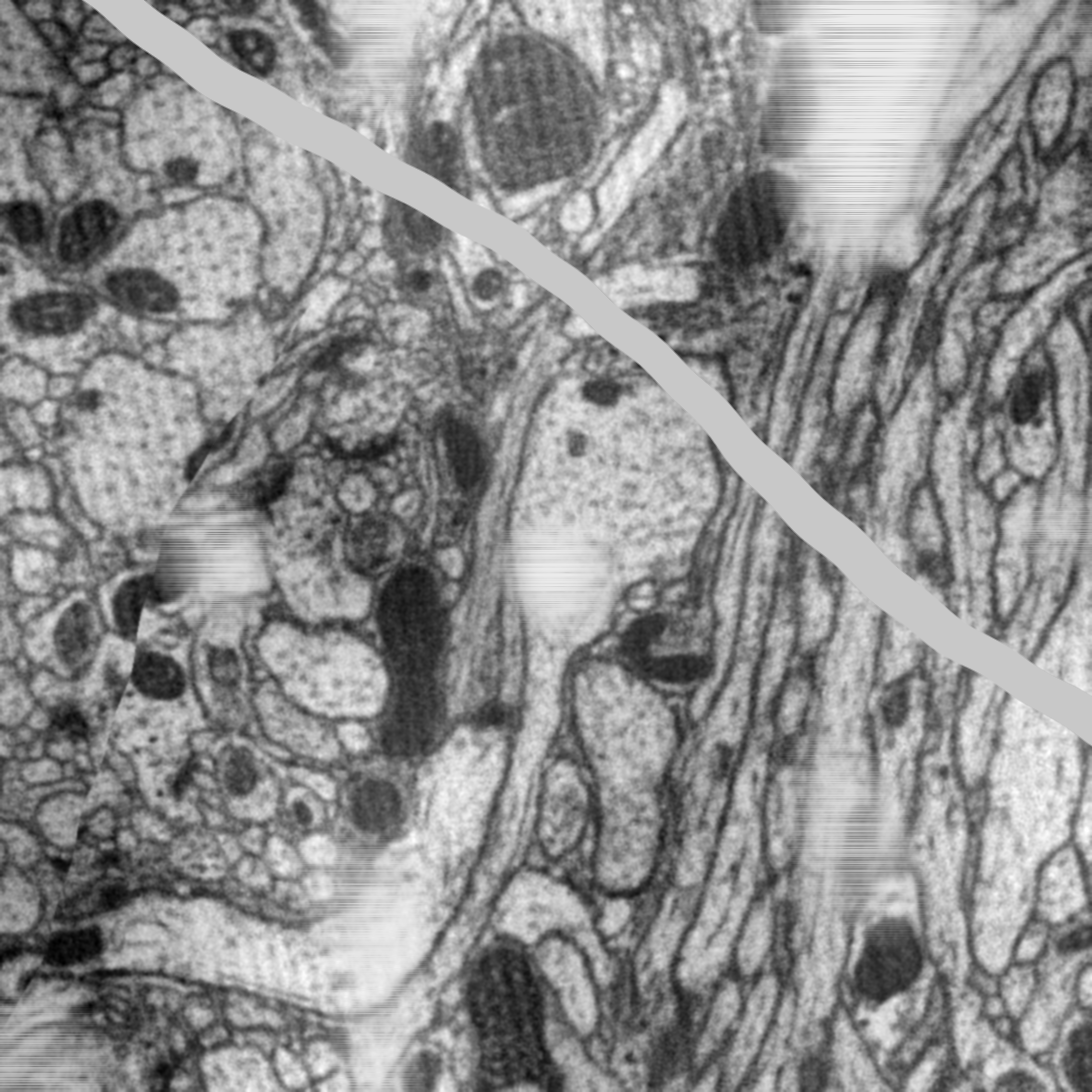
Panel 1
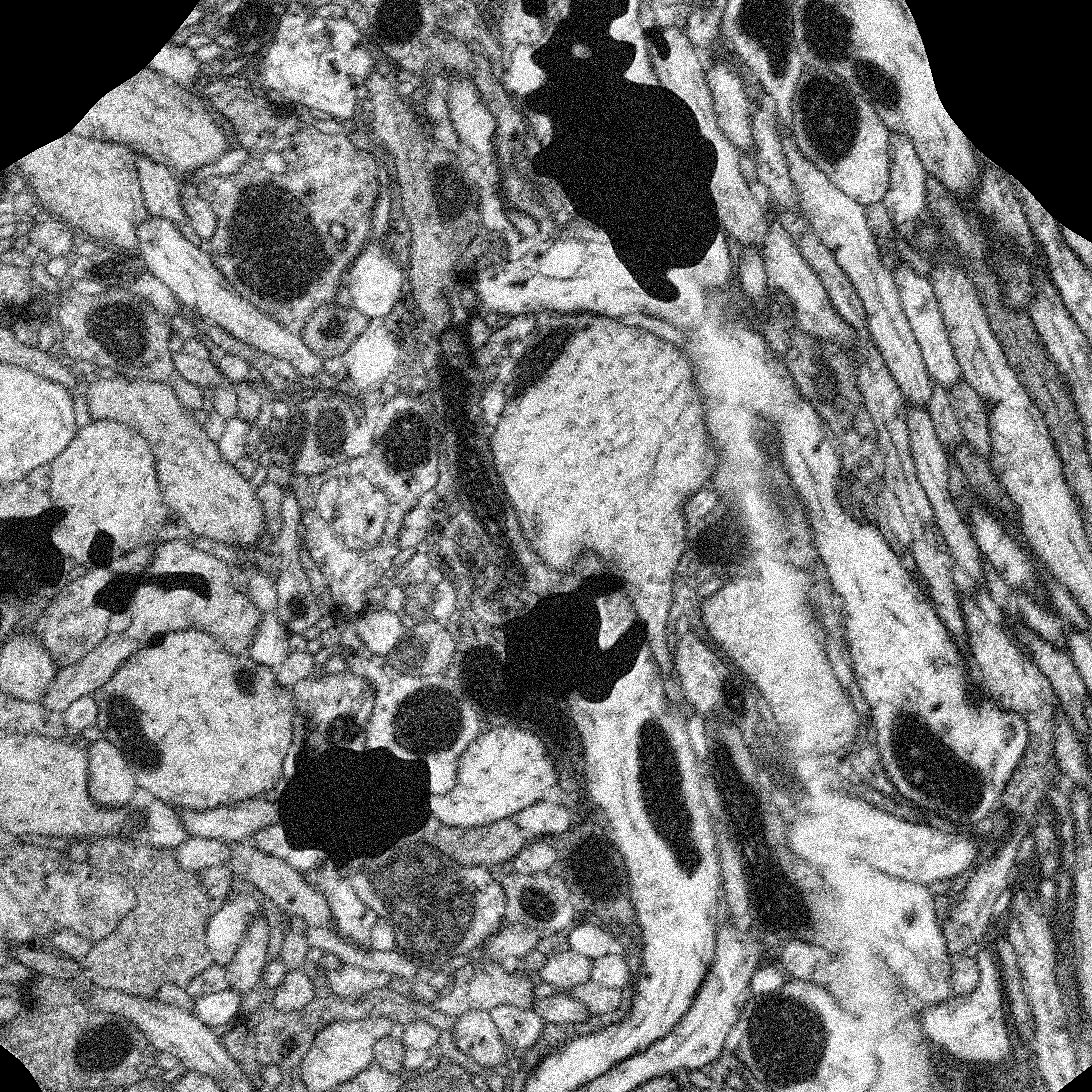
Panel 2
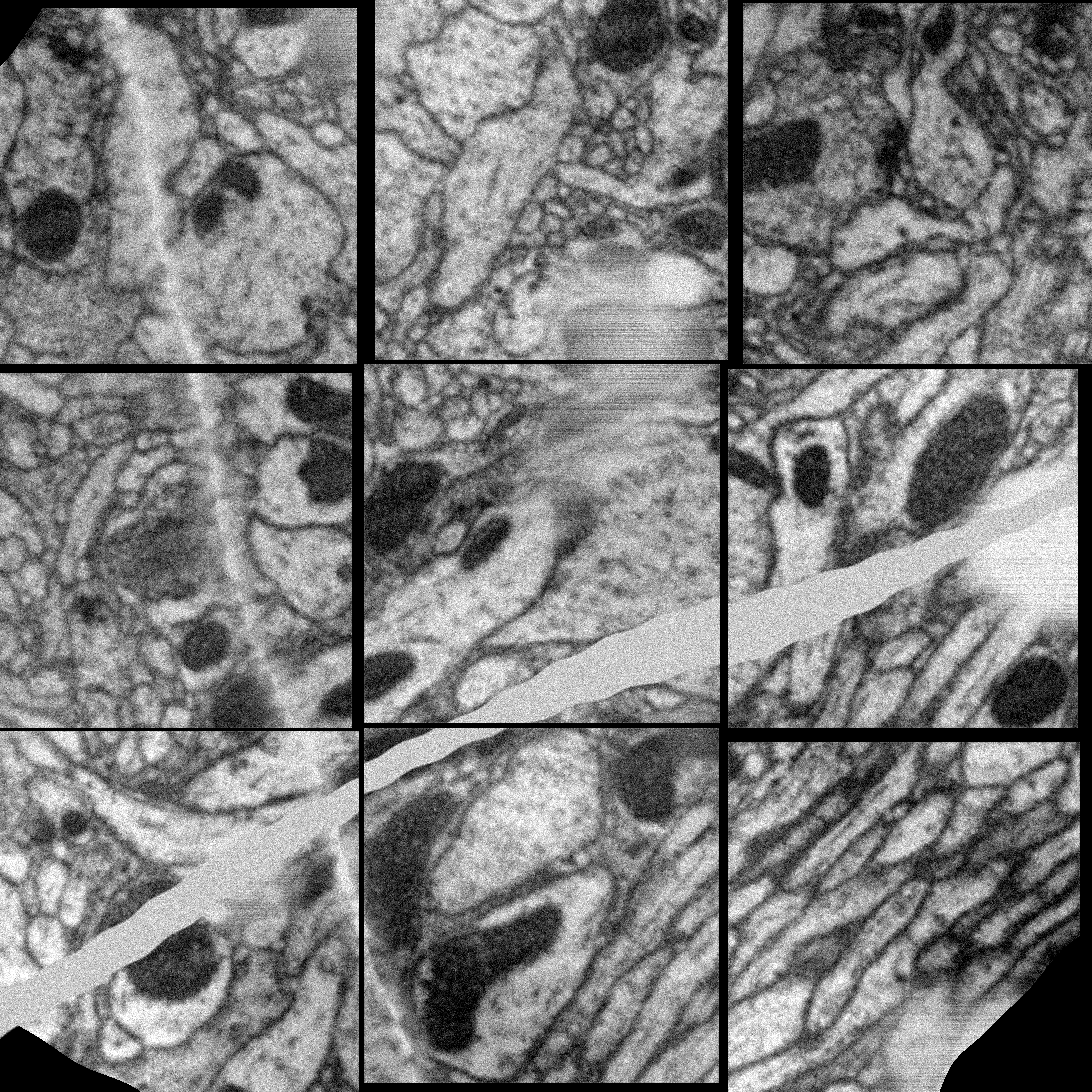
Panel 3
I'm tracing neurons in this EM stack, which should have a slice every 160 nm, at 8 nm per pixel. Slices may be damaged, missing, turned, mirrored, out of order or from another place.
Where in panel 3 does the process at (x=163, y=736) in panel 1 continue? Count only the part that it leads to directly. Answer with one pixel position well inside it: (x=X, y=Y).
(x=134, y=474)

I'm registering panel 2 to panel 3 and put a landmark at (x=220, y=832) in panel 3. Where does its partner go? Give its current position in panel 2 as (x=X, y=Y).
(x=726, y=947)

